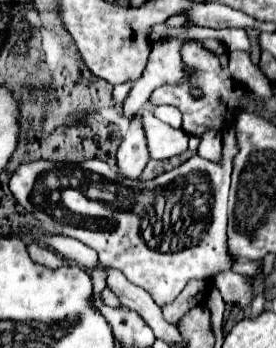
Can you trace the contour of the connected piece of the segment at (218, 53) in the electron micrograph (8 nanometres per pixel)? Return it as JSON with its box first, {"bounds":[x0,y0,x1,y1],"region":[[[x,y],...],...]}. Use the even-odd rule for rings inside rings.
{"bounds":[150,40,255,136],"region":[[[188,40],[184,46],[182,46],[182,56],[188,58],[188,78],[178,82],[178,84],[170,84],[170,86],[162,86],[158,90],[152,92],[150,100],[154,104],[172,104],[176,108],[180,108],[182,116],[184,116],[184,122],[182,122],[182,128],[186,134],[194,134],[194,136],[200,136],[202,132],[210,130],[210,128],[216,128],[216,130],[222,130],[224,126],[230,124],[230,118],[236,110],[242,110],[242,112],[255,113],[254,98],[252,92],[247,88],[240,88],[236,84],[236,80],[232,78],[230,70],[228,70],[228,48],[218,40]],[[198,86],[204,90],[204,96],[200,100],[194,100],[190,96],[190,90]]]}

